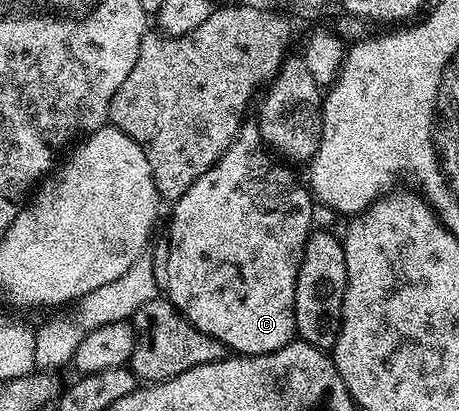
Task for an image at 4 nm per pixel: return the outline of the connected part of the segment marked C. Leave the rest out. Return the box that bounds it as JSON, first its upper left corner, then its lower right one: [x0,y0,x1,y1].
[162,120,314,356]

